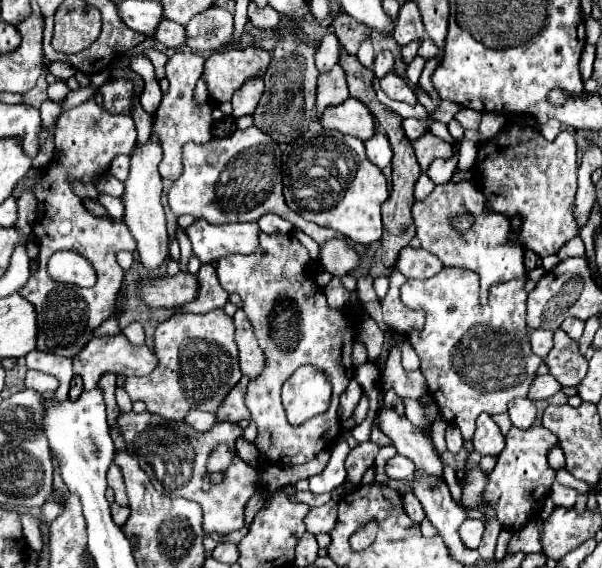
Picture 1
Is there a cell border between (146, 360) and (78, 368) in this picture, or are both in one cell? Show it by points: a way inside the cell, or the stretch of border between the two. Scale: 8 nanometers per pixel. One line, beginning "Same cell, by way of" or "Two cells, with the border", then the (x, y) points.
Same cell, by way of (111, 358)

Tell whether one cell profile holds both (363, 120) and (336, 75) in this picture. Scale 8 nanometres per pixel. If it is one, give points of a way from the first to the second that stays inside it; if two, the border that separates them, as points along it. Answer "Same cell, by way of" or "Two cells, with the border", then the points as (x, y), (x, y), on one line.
Two cells, with the border (315, 117), (321, 117), (323, 111), (326, 111), (327, 107), (339, 106), (341, 103), (343, 103), (343, 101), (346, 101), (350, 96)

